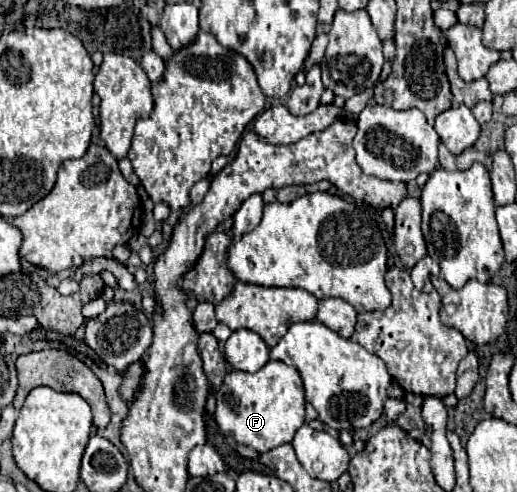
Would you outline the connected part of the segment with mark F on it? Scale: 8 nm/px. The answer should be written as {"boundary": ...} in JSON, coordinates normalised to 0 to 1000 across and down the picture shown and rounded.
{"boundary":[[[518,734],[495,758],[445,754],[418,795],[414,843],[433,884],[445,884],[453,896],[499,921],[561,900],[569,880],[588,864],[588,787],[580,758],[545,734]]]}

